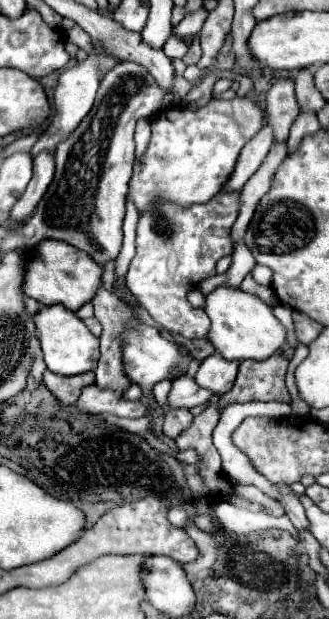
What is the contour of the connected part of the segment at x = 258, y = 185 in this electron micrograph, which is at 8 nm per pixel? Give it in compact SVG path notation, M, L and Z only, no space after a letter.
M273 143L267 159L263 161L263 165L257 169L257 173L249 179L249 183L241 189L241 211L239 211L239 217L233 225L233 241L239 241L245 237L245 231L251 223L251 217L255 213L255 207L259 205L259 199L263 199L263 195L267 195L267 191L271 189L271 179L279 167L279 163L287 157L287 151L285 151L285 143Z

